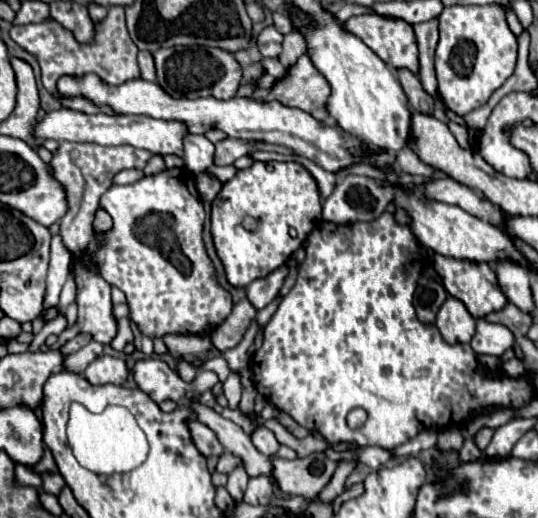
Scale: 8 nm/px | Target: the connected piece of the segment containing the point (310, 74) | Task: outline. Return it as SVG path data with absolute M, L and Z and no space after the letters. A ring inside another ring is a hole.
M306 55L298 59L294 67L288 69L288 75L274 83L272 93L266 97L266 101L280 101L288 107L298 107L306 113L310 113L316 119L324 119L328 115L326 111L326 99L330 95L328 81L316 71L312 61L308 61Z

